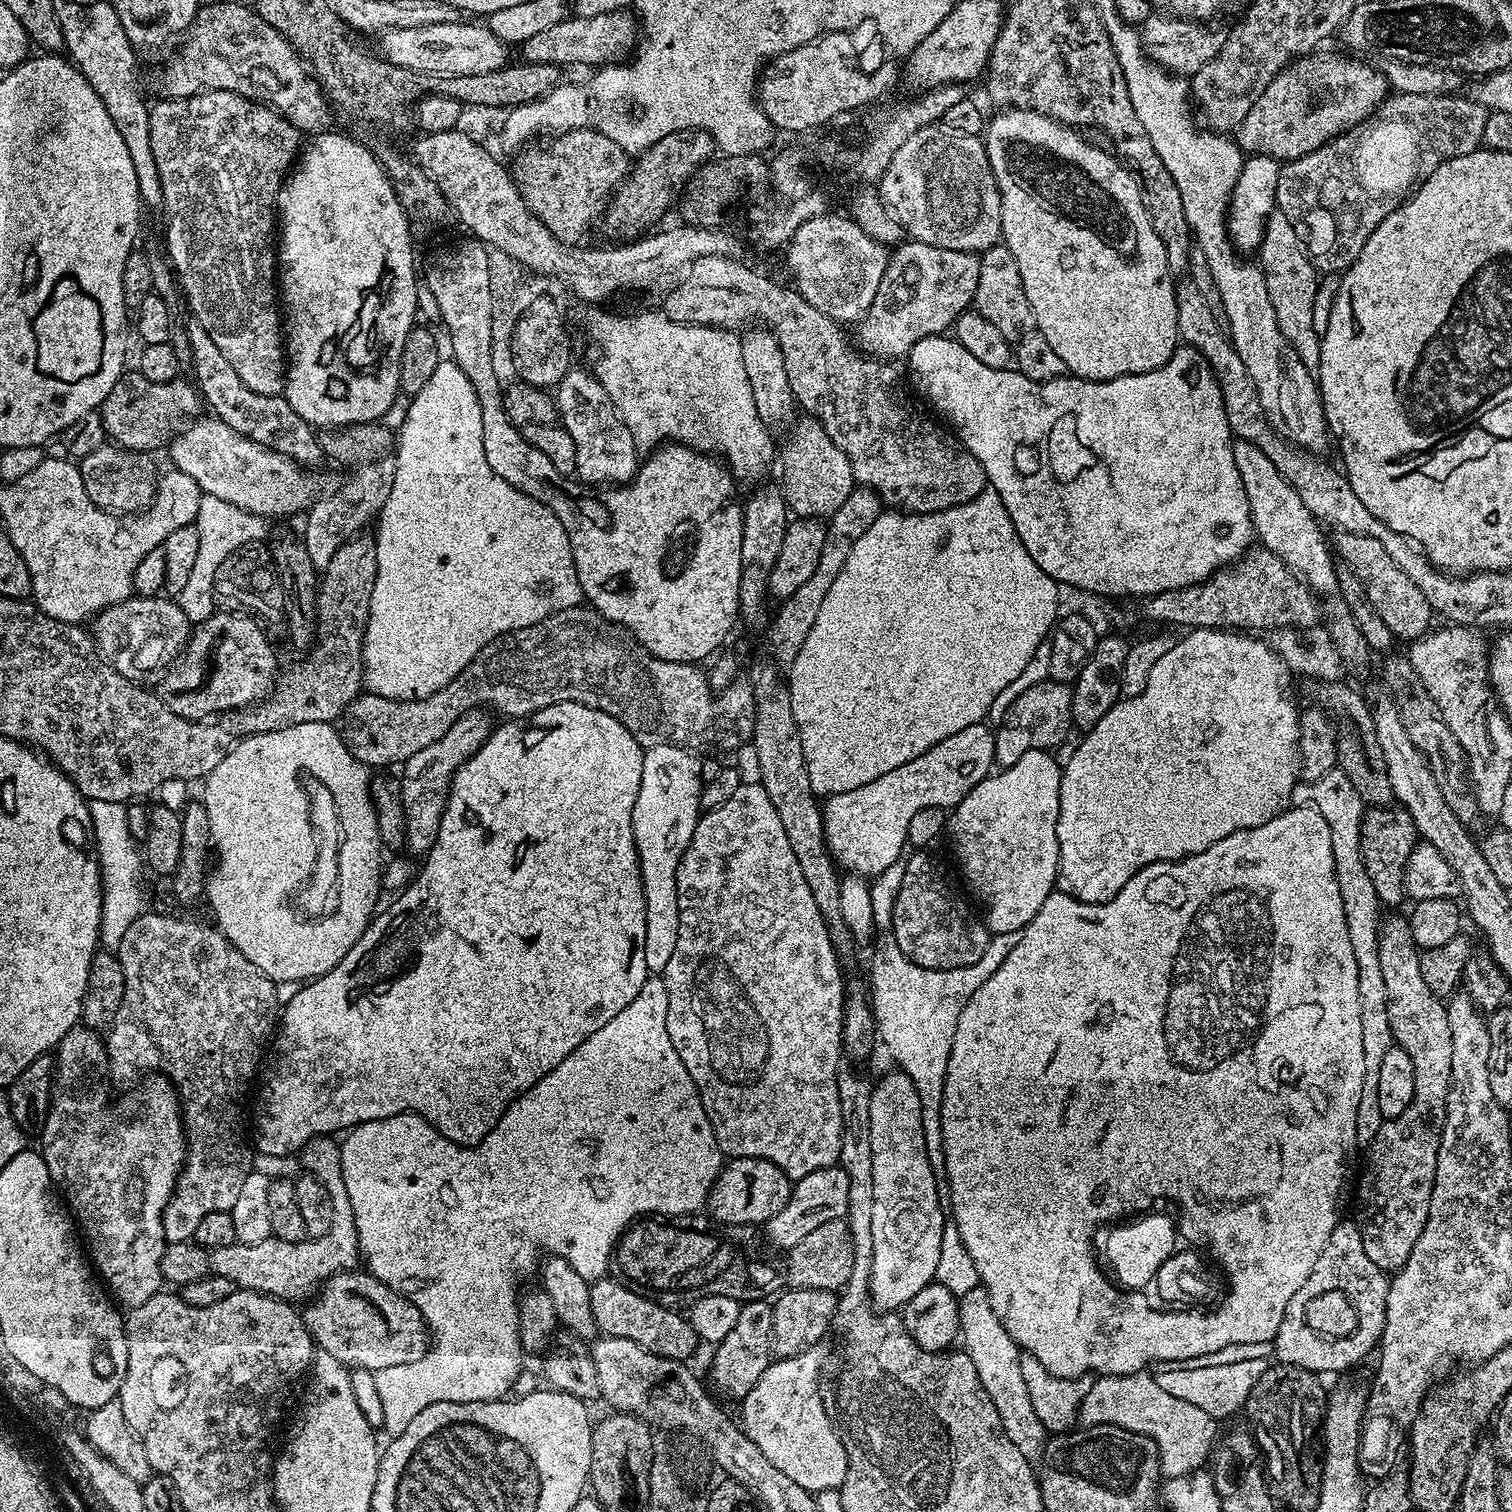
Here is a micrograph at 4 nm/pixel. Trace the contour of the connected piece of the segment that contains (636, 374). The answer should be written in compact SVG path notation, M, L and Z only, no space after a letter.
M594 310L589 314L588 322L592 340L600 347L595 375L626 422L641 453L651 453L665 442L685 444L698 452L723 458L736 478L756 476L771 460L773 463L774 436L762 418L758 418L750 378L746 378L746 365L742 362L741 337L735 331L707 328L701 324L679 324L667 314L660 314L657 320L655 317L646 322L619 326L613 320L602 319L600 312Z

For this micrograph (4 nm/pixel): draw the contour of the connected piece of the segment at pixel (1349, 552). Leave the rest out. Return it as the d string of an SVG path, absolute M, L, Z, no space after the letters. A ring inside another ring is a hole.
M1336 532L1334 552L1337 557L1344 559L1343 563L1354 572L1364 585L1369 595L1371 605L1382 618L1386 628L1392 631L1395 639L1411 642L1425 635L1433 627L1434 611L1418 586L1410 580L1405 571L1398 568L1397 563L1386 554L1386 549L1377 538L1355 536L1349 532ZM1432 624L1432 625L1431 625Z

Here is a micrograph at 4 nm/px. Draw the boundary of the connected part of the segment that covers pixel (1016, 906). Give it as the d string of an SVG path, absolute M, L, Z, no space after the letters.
M1030 750L1030 754L1022 754L1022 758L1018 758L1018 762L1014 762L1014 766L993 771L985 780L978 782L978 786L974 786L974 790L970 790L970 794L966 794L966 798L962 798L962 802L951 809L950 819L947 821L946 828L950 836L952 832L952 848L956 851L956 860L960 863L960 872L964 875L964 880L968 883L969 890L976 895L978 903L984 904L982 919L984 927L988 929L989 933L1023 933L1025 926L1034 918L1034 914L1038 914L1038 910L1042 910L1042 902L1046 902L1048 895L1054 891L1054 885L1057 883L1060 871L1060 851L1058 850L1056 827L1058 826L1058 814L1060 813L1061 771L1062 767L1055 761L1051 751Z

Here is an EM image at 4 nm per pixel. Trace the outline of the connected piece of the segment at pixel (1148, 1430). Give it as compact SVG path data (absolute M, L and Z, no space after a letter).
M1147 1371L1135 1372L1129 1376L1101 1376L1092 1380L1086 1398L1080 1403L1079 1423L1084 1426L1094 1424L1113 1424L1119 1428L1127 1428L1141 1437L1153 1440L1156 1444L1168 1448L1175 1440L1184 1440L1188 1448L1196 1448L1196 1452L1172 1452L1168 1461L1162 1464L1165 1477L1184 1476L1205 1467L1204 1455L1208 1447L1217 1439L1217 1421L1198 1406L1182 1402L1173 1395L1166 1394L1158 1386L1155 1375Z

